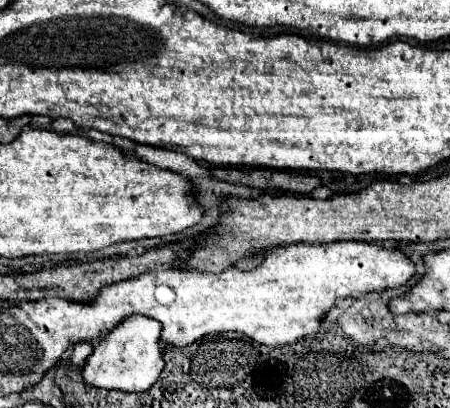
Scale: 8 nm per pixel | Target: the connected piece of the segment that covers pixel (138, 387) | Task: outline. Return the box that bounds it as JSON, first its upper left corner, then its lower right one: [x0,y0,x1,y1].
[82,317,164,391]

